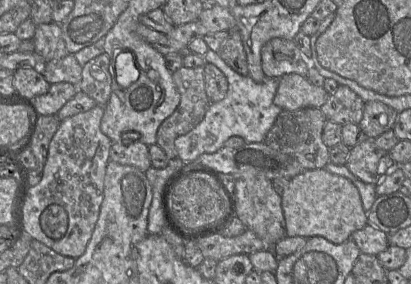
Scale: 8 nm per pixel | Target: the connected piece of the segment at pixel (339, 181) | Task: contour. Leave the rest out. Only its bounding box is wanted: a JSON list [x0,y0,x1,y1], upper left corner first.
[281,169,367,244]

